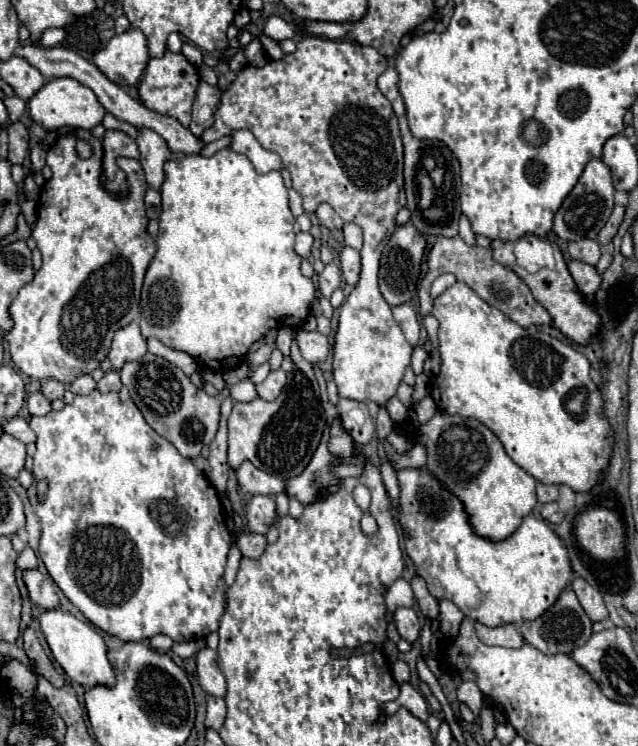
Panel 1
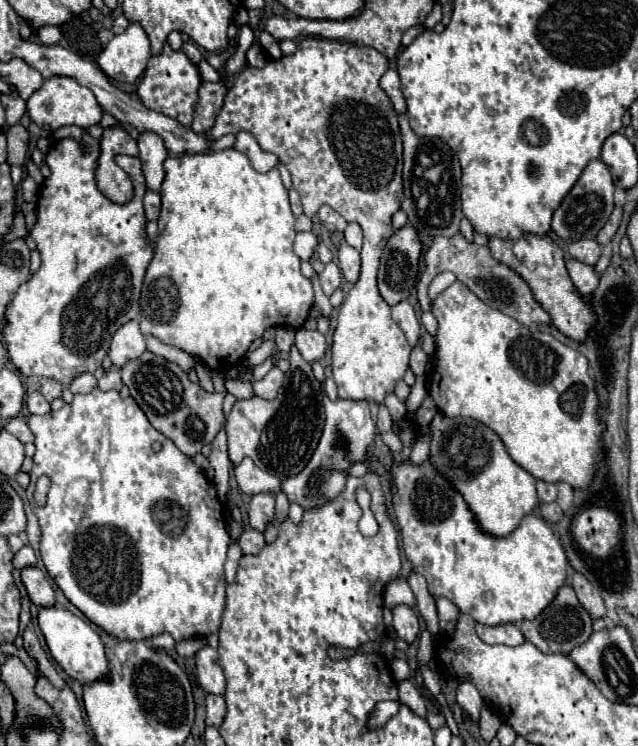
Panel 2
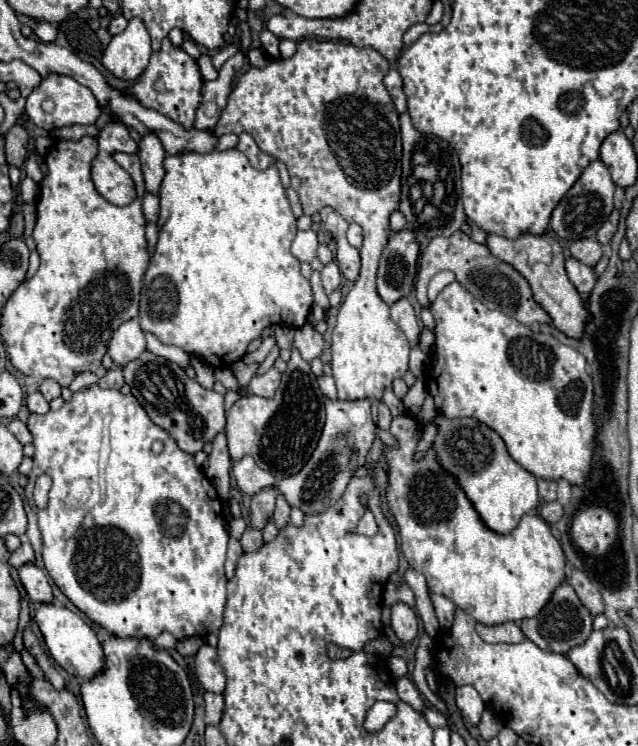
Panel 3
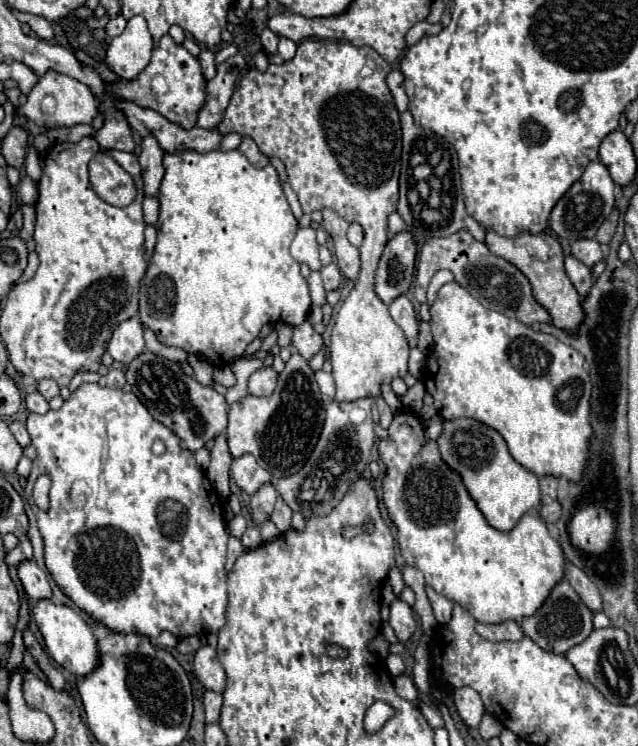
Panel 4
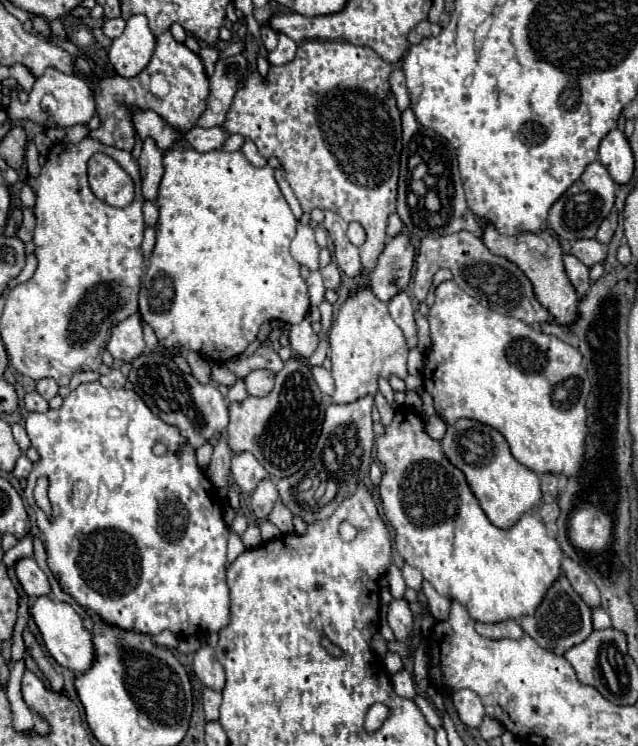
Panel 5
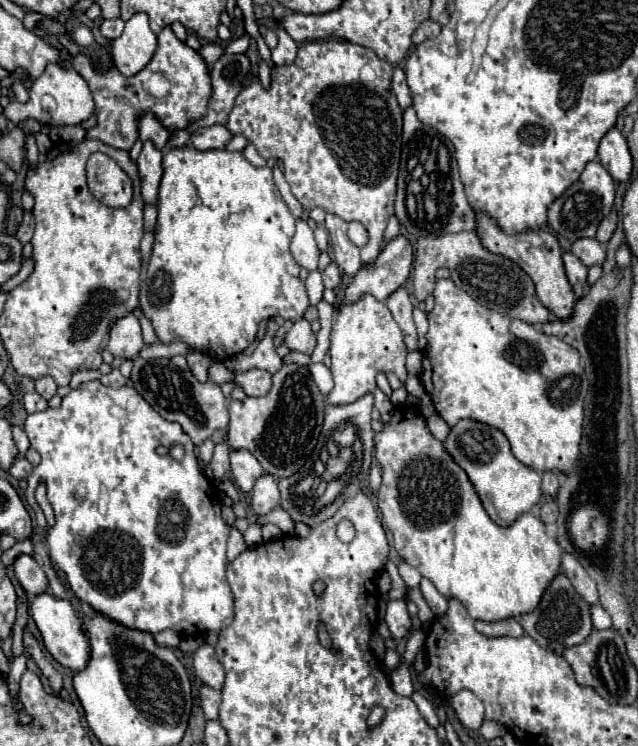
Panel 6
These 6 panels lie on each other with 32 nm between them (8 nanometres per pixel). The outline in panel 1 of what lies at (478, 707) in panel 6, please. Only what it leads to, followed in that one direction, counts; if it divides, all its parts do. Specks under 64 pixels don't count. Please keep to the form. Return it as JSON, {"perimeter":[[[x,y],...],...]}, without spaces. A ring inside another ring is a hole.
{"perimeter":[[[462,682],[458,686],[458,700],[464,702],[464,704],[468,704],[472,708],[472,712],[478,714],[480,708],[482,708],[484,696],[482,696],[482,692],[480,692],[480,688],[478,688],[476,682]]]}

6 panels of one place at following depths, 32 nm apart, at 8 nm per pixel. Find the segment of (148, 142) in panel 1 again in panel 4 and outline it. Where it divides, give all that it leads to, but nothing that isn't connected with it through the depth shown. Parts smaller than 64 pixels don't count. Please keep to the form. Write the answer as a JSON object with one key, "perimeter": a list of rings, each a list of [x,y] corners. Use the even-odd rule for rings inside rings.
{"perimeter":[[[146,136],[140,144],[140,166],[142,166],[142,178],[144,178],[144,192],[146,196],[156,196],[160,182],[164,178],[164,150],[160,148],[158,140],[154,136]]]}

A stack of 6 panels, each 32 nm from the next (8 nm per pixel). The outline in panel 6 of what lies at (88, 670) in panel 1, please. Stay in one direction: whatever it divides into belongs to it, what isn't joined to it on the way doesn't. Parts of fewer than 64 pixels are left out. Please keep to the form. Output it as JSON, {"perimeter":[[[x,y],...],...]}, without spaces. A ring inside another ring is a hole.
{"perimeter":[[[38,594],[32,604],[30,604],[30,616],[34,618],[40,634],[42,634],[42,642],[46,646],[46,650],[52,654],[52,658],[74,670],[74,672],[80,672],[88,666],[88,660],[90,660],[90,640],[88,640],[88,634],[86,630],[82,628],[82,620],[80,616],[76,614],[76,610],[72,608],[70,602],[66,600],[58,600],[50,594]]]}

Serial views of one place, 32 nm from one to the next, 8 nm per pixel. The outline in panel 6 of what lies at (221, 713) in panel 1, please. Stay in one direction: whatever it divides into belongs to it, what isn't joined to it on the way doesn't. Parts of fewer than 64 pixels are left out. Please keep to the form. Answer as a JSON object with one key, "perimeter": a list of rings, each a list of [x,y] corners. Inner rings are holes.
{"perimeter":[[[208,686],[200,688],[200,700],[202,700],[202,710],[206,720],[218,720],[218,706],[220,706],[220,692]]]}

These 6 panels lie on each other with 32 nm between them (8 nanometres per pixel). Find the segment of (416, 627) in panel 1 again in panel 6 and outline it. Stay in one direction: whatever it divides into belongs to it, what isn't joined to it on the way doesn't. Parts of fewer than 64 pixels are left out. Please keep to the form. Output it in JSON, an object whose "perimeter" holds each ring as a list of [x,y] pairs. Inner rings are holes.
{"perimeter":[[[392,600],[386,610],[386,624],[396,640],[402,640],[410,634],[412,630],[412,620],[410,612],[406,608],[406,600]]]}

